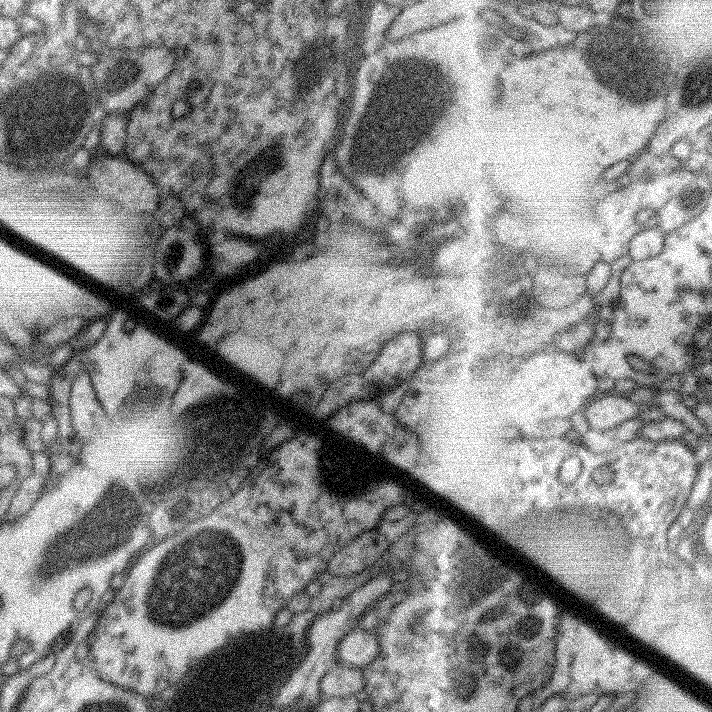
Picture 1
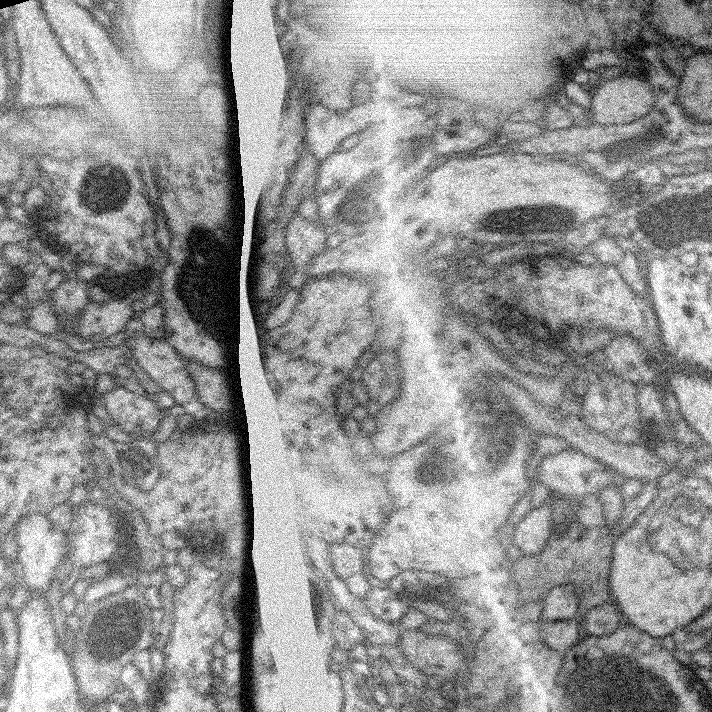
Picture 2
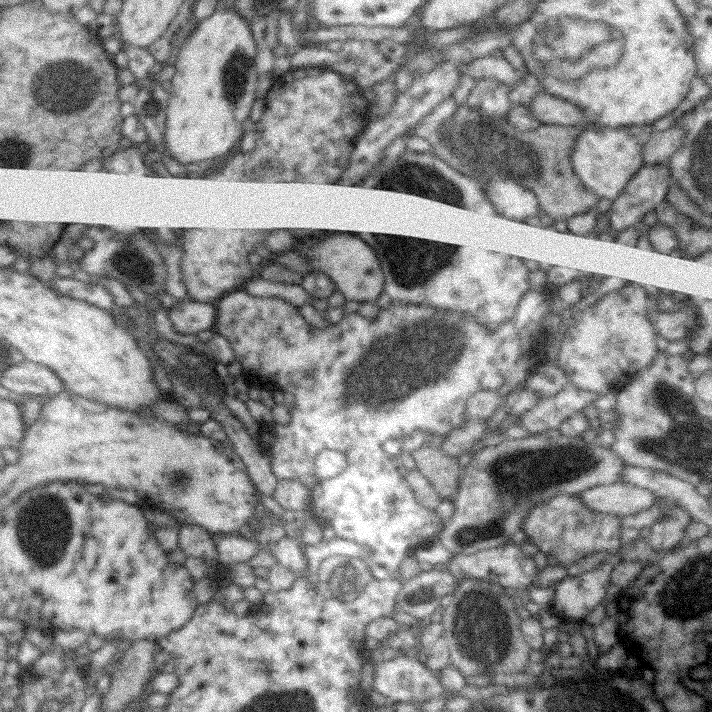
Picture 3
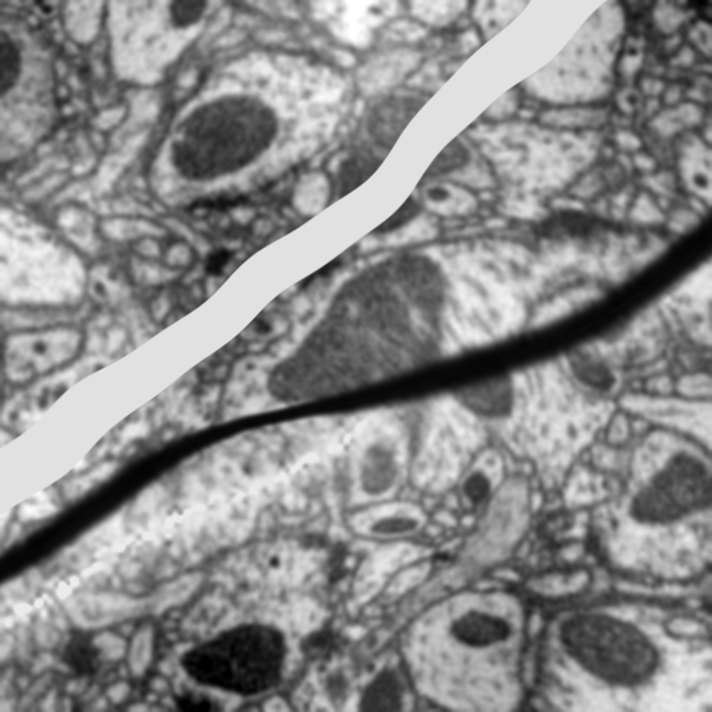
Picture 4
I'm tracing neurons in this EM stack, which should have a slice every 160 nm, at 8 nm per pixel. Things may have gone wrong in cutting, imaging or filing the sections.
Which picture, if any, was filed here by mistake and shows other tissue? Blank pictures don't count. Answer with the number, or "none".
1

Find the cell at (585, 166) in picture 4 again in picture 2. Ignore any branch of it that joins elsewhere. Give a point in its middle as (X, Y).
(560, 604)

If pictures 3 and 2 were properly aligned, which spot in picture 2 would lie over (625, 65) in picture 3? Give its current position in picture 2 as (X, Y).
(679, 570)

